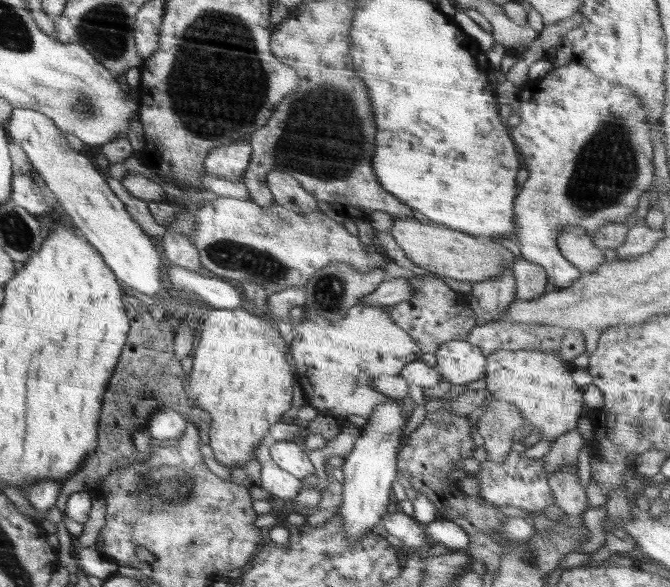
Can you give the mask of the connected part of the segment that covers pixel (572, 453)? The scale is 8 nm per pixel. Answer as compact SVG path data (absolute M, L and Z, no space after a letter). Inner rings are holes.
M577 428L561 435L551 442L550 451L543 458L547 476L563 466L576 463L582 449L583 438Z

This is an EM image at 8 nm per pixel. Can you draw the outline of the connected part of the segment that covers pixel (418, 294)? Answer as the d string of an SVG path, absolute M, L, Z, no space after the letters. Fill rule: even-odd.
M417 275L409 280L415 291L413 295L394 307L386 307L394 324L400 326L418 346L422 353L435 354L439 347L449 341L460 341L468 338L470 330L475 328L476 315L470 308L468 295L450 289L440 275Z

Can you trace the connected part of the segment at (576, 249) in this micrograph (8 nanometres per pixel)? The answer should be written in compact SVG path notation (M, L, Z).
M579 226L562 227L557 244L566 260L569 260L582 274L594 272L603 262L603 251L593 245L590 234Z

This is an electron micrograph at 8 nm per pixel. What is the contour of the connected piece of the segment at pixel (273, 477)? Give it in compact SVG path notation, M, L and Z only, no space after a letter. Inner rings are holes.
M268 438L262 439L262 443L256 449L260 454L262 452L262 464L264 466L264 482L261 487L267 490L268 493L274 496L279 496L284 500L294 499L299 493L299 484L295 476L292 476L287 470L280 468L272 459L270 455L270 448L275 444ZM268 454L268 456L266 456Z

